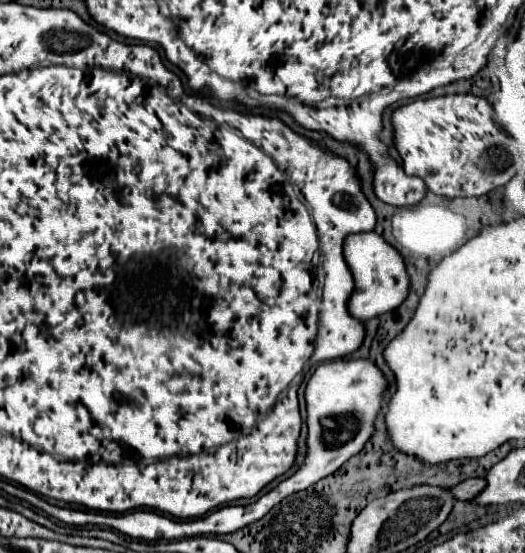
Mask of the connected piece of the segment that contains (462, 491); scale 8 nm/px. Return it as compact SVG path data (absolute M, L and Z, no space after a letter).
M484 477L466 479L466 481L462 481L462 483L458 483L458 485L454 487L454 495L456 495L460 501L474 499L474 497L478 497L478 493L482 493L484 487L486 487L486 479L484 479Z

